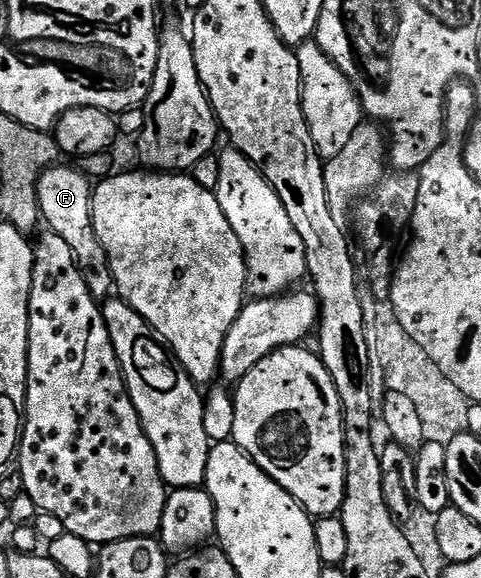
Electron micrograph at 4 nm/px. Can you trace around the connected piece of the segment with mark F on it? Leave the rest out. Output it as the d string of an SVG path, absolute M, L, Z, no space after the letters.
M57 165L49 167L42 173L38 181L38 205L43 222L47 230L52 231L70 249L76 258L76 264L82 271L82 281L86 281L86 289L98 301L103 301L113 294L112 270L108 264L106 249L102 249L102 241L94 233L94 221L92 220L92 192L93 184L88 184L88 179L80 171L72 167Z

